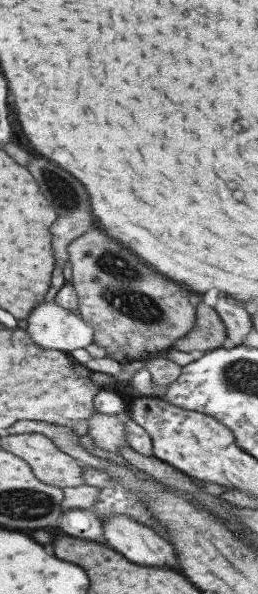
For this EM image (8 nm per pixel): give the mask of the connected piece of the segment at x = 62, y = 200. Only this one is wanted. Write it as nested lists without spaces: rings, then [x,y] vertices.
[[[33,158],[29,164],[29,172],[33,174],[33,178],[37,180],[41,192],[45,194],[45,198],[53,204],[53,208],[57,210],[59,218],[57,222],[51,226],[51,234],[53,234],[53,252],[55,252],[55,260],[59,264],[65,264],[68,261],[67,248],[69,242],[73,242],[75,238],[79,238],[81,234],[86,233],[93,224],[93,216],[91,216],[91,206],[89,206],[89,196],[85,192],[85,188],[79,184],[79,180],[75,180],[73,176],[69,176],[67,172],[63,172],[57,164],[45,160],[45,158]]]

